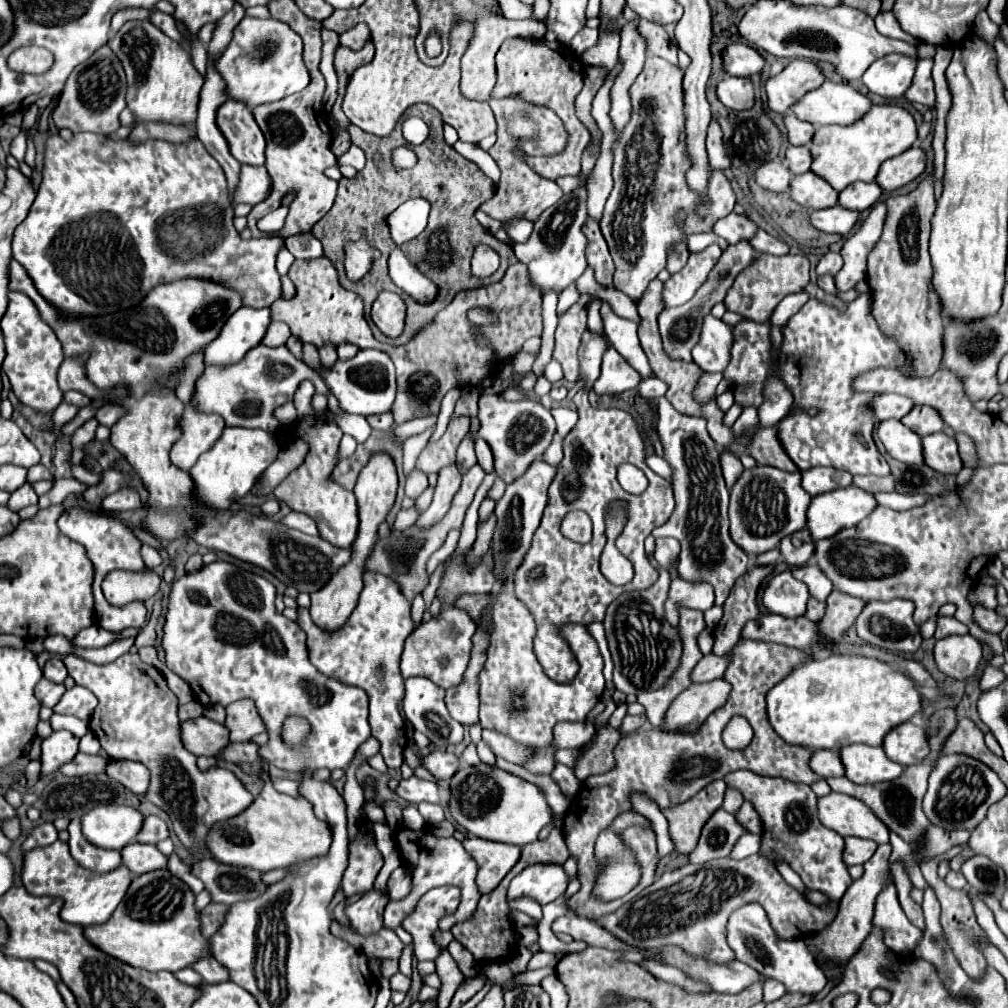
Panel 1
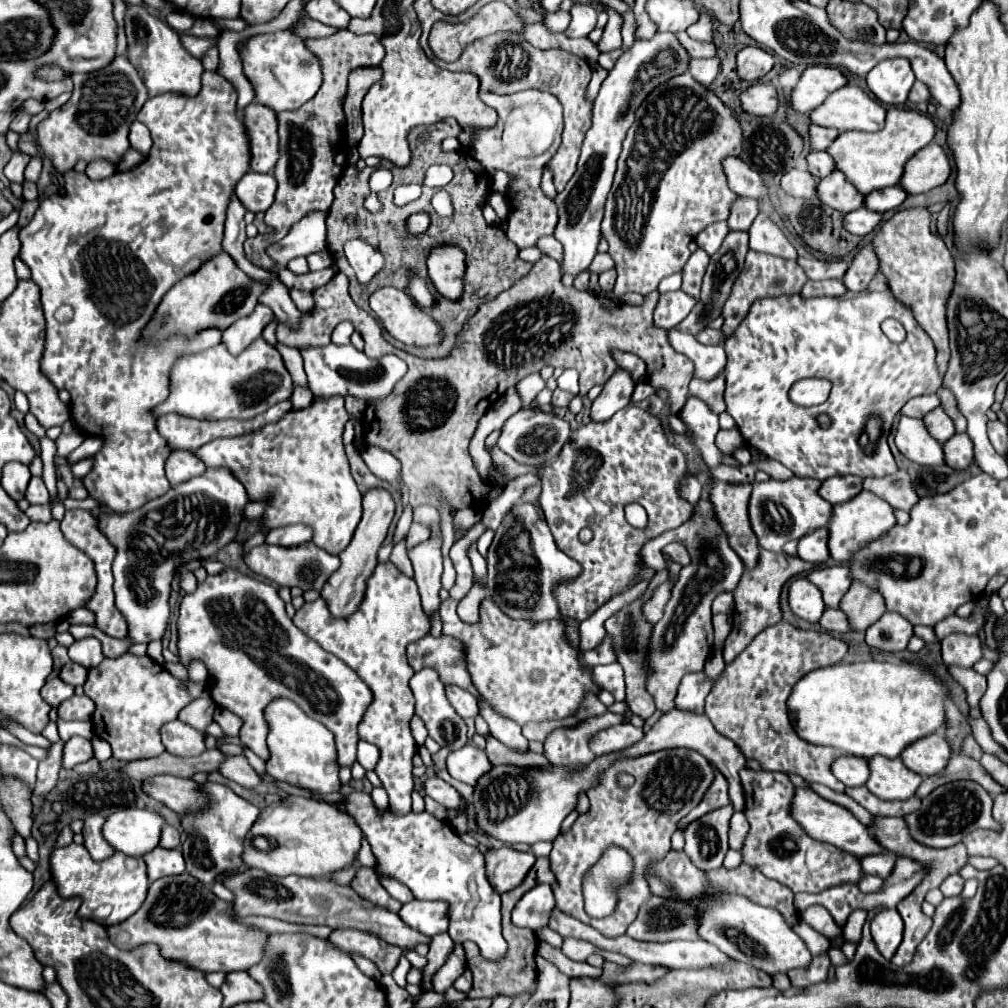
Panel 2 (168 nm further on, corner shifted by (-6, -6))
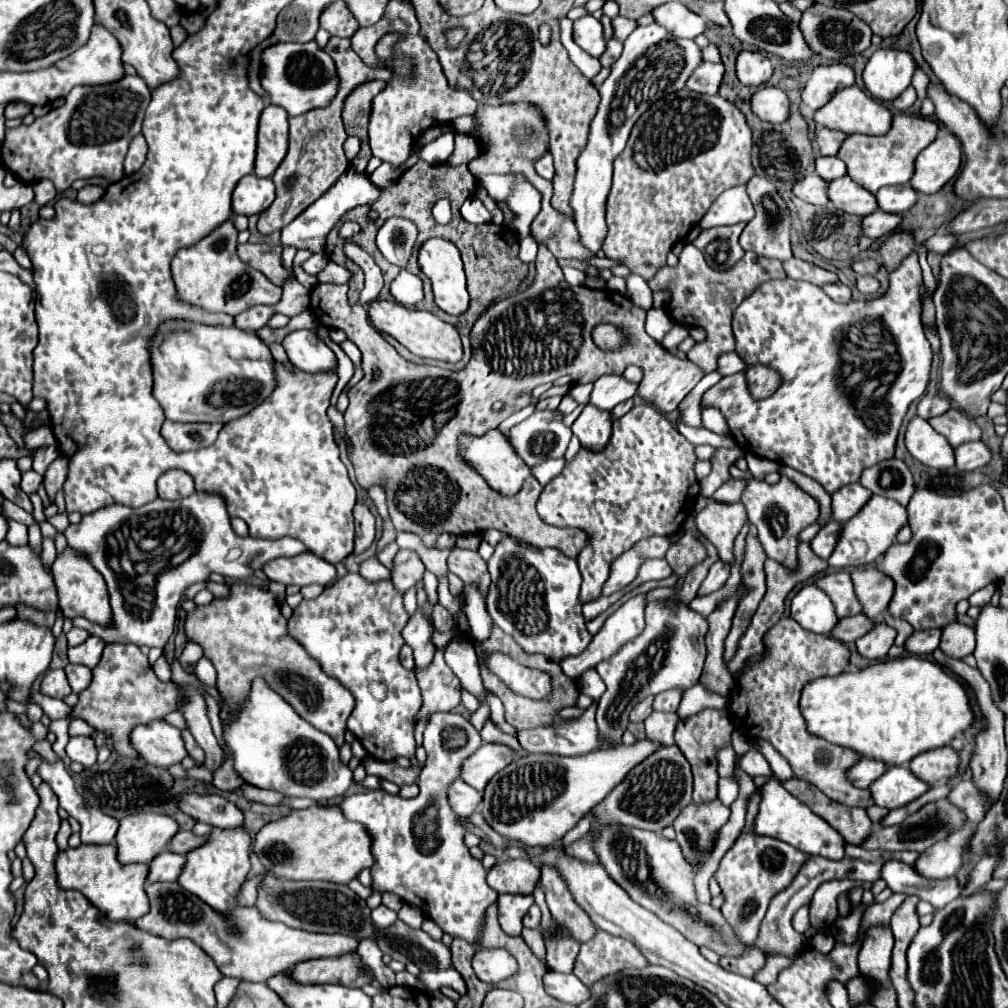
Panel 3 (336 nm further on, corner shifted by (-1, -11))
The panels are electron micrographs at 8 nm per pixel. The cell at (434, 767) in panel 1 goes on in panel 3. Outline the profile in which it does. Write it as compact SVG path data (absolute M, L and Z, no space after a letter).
M484 744L462 766L462 780L478 790L484 790L490 778L514 760L516 752L504 744Z

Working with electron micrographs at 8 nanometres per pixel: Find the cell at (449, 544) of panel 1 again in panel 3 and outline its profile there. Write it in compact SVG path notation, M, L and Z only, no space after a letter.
M442 650L434 654L434 660L426 668L416 668L414 672L424 698L420 716L430 712L450 712L460 704L460 680L444 662Z

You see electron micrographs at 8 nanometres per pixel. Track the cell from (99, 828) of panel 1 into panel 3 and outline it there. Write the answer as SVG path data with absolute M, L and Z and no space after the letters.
M140 812L134 816L126 816L120 820L120 828L116 834L118 860L122 864L150 864L154 856L170 844L176 832L176 820L164 814Z

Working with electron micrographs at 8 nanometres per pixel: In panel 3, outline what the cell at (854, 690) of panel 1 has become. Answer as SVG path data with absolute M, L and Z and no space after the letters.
M918 656L880 662L856 674L844 672L834 678L814 680L802 692L800 710L812 734L822 736L828 742L852 748L862 756L882 760L888 766L906 766L914 756L922 752L948 746L958 734L966 732L974 724L974 712L970 708L964 686L954 676L946 674L938 664Z

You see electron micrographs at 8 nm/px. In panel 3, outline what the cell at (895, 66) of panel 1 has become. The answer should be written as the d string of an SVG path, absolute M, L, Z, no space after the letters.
M880 48L870 56L864 68L864 82L874 98L890 102L910 86L914 70L916 62L910 52Z

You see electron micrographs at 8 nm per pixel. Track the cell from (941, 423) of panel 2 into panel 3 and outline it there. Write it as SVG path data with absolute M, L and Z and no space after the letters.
M952 408L950 412L946 412L942 416L930 418L928 422L936 432L946 436L954 448L960 446L962 442L980 440L980 436L982 436L982 428L976 424L976 420L972 416L962 414L956 408Z

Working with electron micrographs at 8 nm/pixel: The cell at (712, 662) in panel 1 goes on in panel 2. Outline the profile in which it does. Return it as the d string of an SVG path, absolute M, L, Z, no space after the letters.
M703 671L685 675L679 685L677 697L675 697L675 707L703 713L703 703L705 703L705 697L709 695L711 687L713 687L713 681Z

